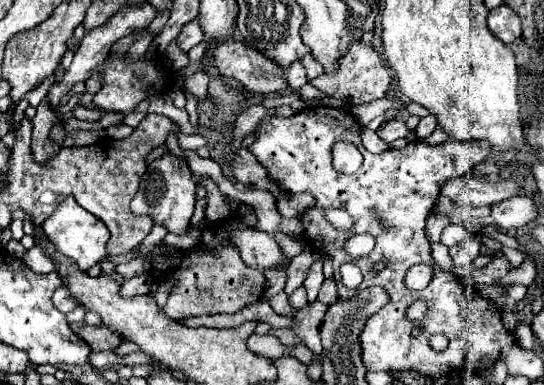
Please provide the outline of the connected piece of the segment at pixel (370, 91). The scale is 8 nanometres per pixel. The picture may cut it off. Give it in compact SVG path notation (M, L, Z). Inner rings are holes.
M359 40L355 44L349 44L347 54L339 58L339 68L335 72L325 72L325 74L309 80L309 84L333 98L345 100L347 104L365 104L365 102L373 102L377 98L385 96L385 92L391 84L391 74L389 74L387 64L383 62L381 54L371 44L365 44Z

